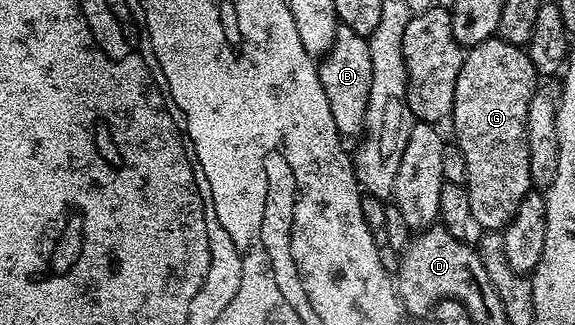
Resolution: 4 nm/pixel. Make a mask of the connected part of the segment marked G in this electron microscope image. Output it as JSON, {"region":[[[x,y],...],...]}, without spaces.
{"region":[[[491,36],[489,40],[483,40],[467,49],[464,53],[464,61],[462,62],[462,70],[458,70],[458,82],[454,86],[454,106],[452,107],[452,115],[450,117],[450,125],[456,131],[454,142],[462,150],[462,158],[466,158],[466,187],[470,194],[470,214],[473,221],[484,230],[502,230],[510,222],[510,218],[514,218],[514,214],[518,210],[518,206],[522,202],[522,198],[526,198],[528,192],[533,191],[534,185],[530,178],[530,154],[528,153],[528,127],[526,126],[526,110],[530,110],[530,98],[536,93],[538,87],[538,77],[536,68],[530,62],[527,51],[521,45],[511,44],[505,40],[501,40],[499,36]]]}

